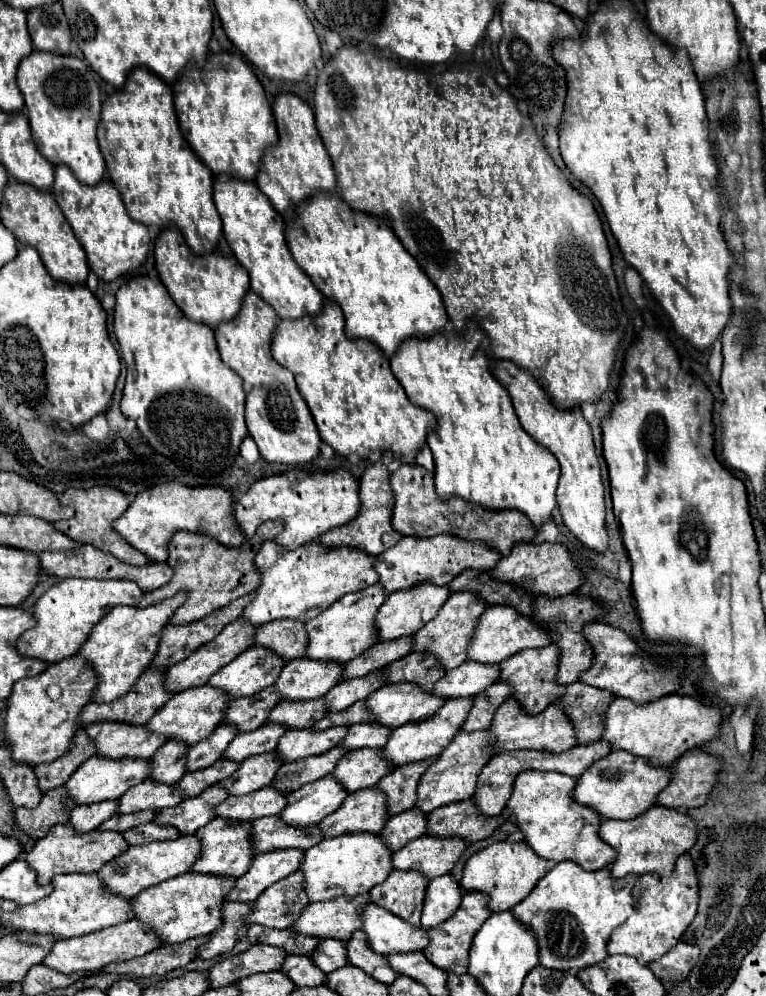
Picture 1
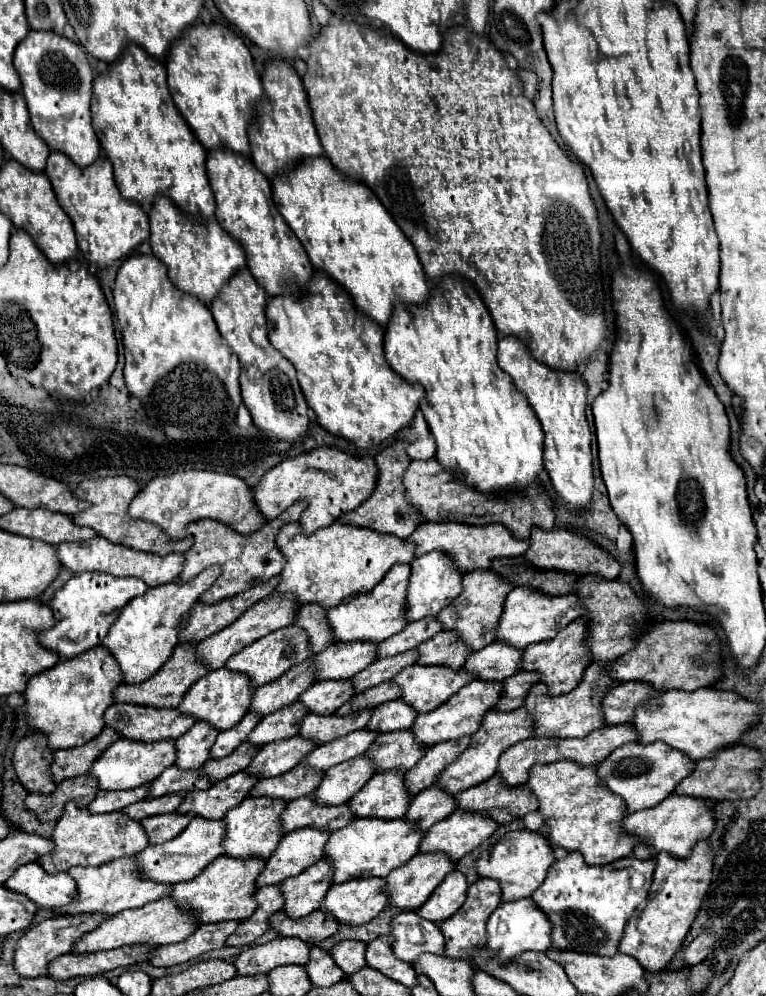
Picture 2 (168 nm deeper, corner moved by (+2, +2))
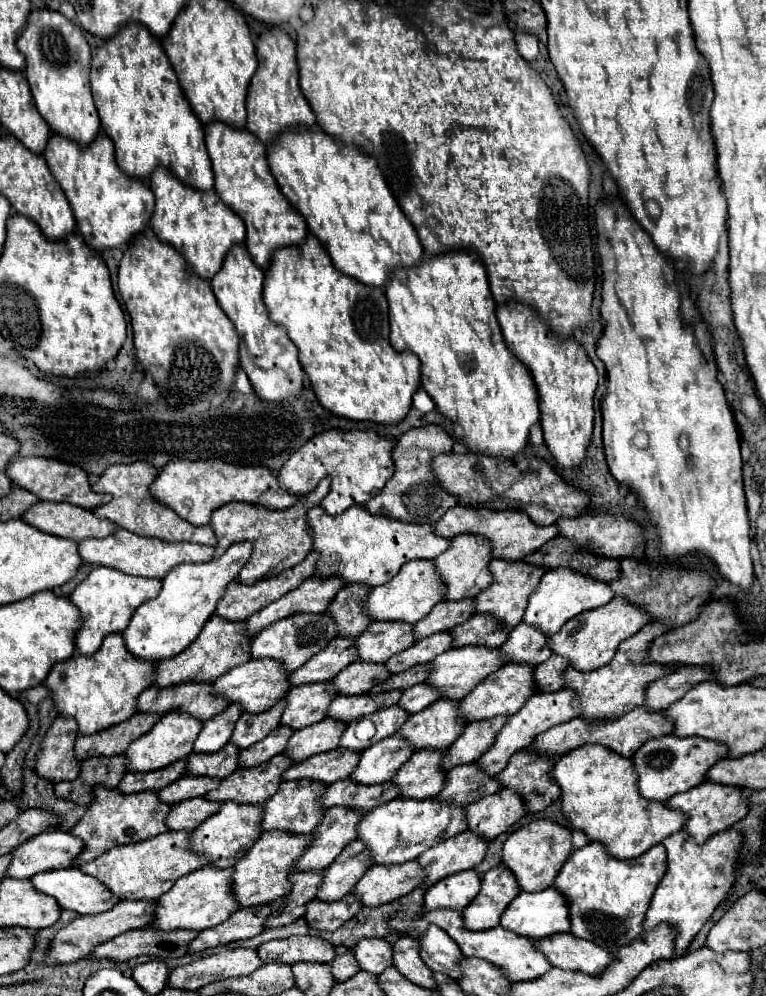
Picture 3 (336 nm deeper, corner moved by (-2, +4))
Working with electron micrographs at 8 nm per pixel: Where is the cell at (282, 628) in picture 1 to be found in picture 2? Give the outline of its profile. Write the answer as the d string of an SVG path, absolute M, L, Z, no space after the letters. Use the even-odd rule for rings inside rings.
M306 604L296 610L294 622L292 622L294 626L306 630L312 652L320 652L322 648L326 648L328 644L334 642L334 636L326 624L324 614L326 614L326 610L322 610L322 606L318 608L318 604Z

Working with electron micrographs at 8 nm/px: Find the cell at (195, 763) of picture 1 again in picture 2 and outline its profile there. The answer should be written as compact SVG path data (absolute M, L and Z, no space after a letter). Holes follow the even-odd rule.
M248 712L234 728L220 732L214 746L210 748L210 758L228 756L234 748L238 748L246 740L246 736L252 732L252 728L258 724L258 720L260 720L260 716L254 716L254 712Z

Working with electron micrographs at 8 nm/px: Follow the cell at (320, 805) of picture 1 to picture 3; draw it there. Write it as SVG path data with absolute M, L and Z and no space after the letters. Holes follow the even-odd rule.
M396 732L380 740L378 744L366 748L360 754L360 764L350 778L360 784L388 782L402 768L402 764L410 760L414 752L416 750L410 750L410 746L406 746L406 742L402 742L402 738L398 738Z

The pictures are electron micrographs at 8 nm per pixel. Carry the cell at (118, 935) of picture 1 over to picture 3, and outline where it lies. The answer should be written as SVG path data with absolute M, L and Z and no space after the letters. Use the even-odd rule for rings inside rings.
M202 866L194 870L194 874L186 874L186 878L180 878L170 892L166 892L162 898L158 898L156 904L156 918L148 928L158 930L206 930L212 926L222 924L226 918L230 918L238 906L234 906L234 898L230 898L230 868L226 870L214 870L210 866Z

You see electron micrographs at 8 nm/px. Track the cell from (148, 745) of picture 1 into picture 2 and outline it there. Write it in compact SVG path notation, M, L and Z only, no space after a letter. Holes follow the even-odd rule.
M112 704L104 714L104 724L114 728L120 738L134 742L176 740L192 728L196 720L174 708L154 710L132 704Z

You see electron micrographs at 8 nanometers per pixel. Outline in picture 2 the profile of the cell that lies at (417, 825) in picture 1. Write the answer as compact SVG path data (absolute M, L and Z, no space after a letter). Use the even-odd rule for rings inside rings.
M430 786L430 788L422 790L418 796L412 798L412 802L410 802L408 812L404 814L404 818L414 828L426 832L436 822L440 822L446 816L450 816L454 810L456 810L454 798L448 796L446 792L438 790L436 786Z

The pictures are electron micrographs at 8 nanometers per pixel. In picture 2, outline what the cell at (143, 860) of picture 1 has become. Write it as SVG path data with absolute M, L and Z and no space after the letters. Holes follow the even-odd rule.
M194 818L184 832L164 844L148 844L142 852L136 854L136 872L144 880L160 882L160 884L174 884L184 882L200 874L200 870L216 860L222 852L222 838L224 838L224 824L222 820L202 820Z

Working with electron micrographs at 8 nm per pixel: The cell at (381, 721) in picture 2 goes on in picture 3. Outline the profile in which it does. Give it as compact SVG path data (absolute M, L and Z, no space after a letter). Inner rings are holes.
M422 682L422 684L414 684L412 688L404 690L398 706L402 706L408 714L416 714L436 700L438 700L438 690L430 690L430 686Z

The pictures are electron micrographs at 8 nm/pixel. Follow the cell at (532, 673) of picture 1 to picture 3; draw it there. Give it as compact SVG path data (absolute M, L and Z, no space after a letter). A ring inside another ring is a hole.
M614 598L606 606L582 612L574 620L566 622L558 634L550 636L550 650L554 654L570 658L572 668L576 670L582 670L582 672L596 670L608 664L614 658L618 644L634 636L642 626L646 626L646 622L650 622L650 618L646 618L646 614L638 610L638 606L630 606L626 598Z

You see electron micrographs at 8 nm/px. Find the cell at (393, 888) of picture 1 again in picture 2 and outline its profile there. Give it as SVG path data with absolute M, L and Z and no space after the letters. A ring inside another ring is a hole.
M416 854L386 876L388 904L400 910L418 910L452 870L454 862L442 854Z

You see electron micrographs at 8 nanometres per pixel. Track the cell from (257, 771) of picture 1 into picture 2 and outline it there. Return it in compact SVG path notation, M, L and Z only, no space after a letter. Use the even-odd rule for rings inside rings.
M302 736L270 742L256 752L254 760L248 766L248 772L256 778L272 778L284 774L292 770L310 750L314 750L314 746L318 744L312 744L312 740L306 740Z

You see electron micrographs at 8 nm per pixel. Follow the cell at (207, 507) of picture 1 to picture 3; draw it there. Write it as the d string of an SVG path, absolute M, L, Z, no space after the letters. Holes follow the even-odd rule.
M172 460L160 470L150 486L150 492L156 500L170 506L180 518L188 520L194 526L208 524L210 514L230 502L248 502L284 510L300 500L294 498L294 494L290 494L288 490L282 490L274 472L266 470L266 466L236 466L222 460Z

